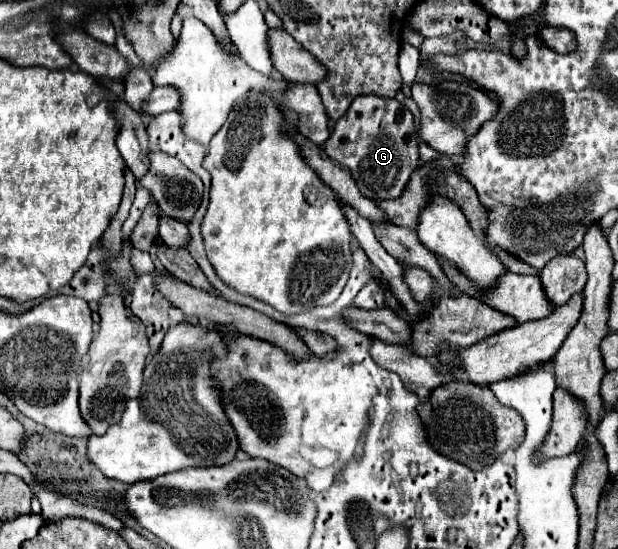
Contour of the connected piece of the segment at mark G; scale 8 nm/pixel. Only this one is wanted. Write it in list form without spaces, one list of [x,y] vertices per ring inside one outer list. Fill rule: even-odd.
[[[358,96],[346,114],[336,120],[330,138],[324,144],[324,152],[350,170],[352,180],[366,198],[400,198],[420,158],[414,116],[396,98]]]

